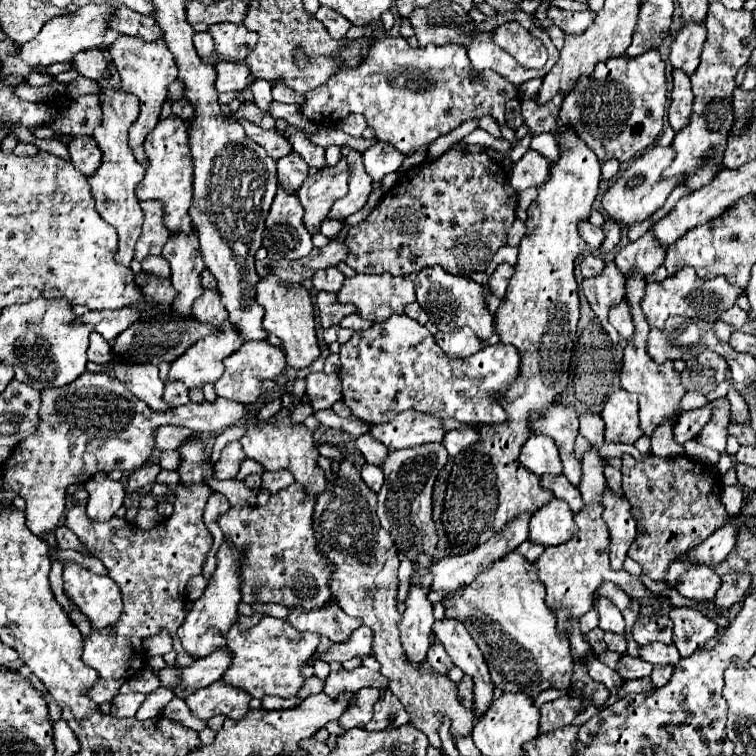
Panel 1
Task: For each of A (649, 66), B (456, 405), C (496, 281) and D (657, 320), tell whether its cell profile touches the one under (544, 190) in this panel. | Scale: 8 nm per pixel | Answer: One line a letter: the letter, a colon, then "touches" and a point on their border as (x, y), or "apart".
A: touches (583, 140)
B: touches (508, 388)
C: touches (509, 281)
D: apart

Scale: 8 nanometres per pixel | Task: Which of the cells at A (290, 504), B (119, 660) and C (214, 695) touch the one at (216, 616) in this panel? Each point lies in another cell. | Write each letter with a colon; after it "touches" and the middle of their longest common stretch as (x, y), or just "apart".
A: touches (242, 562)
B: touches (180, 640)
C: apart

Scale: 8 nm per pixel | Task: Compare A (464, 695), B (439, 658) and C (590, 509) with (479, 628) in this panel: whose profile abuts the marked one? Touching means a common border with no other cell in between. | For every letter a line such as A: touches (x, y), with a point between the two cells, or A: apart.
A: apart
B: apart
C: touches (543, 586)

